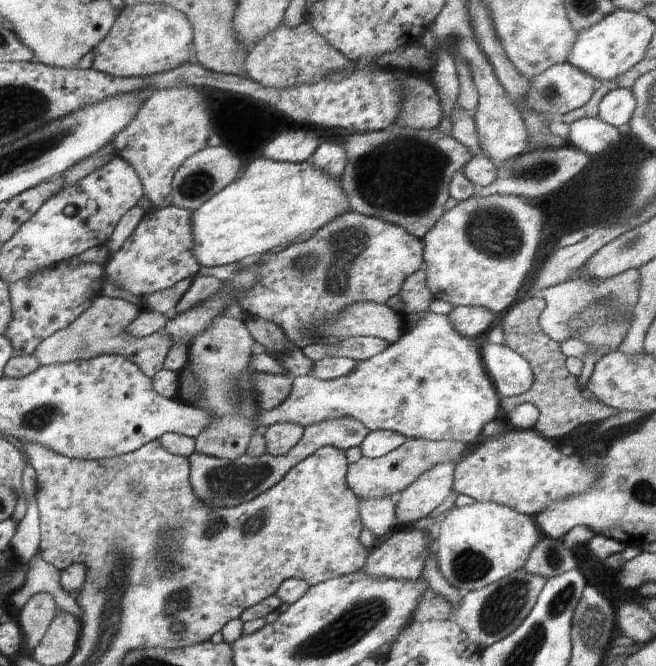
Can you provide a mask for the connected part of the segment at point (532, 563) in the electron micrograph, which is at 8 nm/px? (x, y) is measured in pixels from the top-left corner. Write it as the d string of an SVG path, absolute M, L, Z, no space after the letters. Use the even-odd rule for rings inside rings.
M541 534L538 544L530 551L524 570L533 575L549 578L577 568L577 559L565 547L563 541Z

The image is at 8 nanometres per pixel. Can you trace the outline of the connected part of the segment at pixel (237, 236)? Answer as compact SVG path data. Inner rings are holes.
M256 158L247 165L246 171L236 182L207 200L191 214L191 227L194 237L193 253L201 266L219 267L244 257L272 253L287 246L308 240L324 225L328 225L349 208L349 198L338 177L333 177L319 169L314 163L285 163L269 158Z

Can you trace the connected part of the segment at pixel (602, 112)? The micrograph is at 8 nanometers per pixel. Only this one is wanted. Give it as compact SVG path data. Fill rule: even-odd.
M617 88L608 92L600 101L597 117L624 131L636 108L631 89Z

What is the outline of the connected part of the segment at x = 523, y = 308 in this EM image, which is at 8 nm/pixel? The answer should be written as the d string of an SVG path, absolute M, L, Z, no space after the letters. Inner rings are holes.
M534 294L518 302L501 320L505 345L529 362L535 381L525 393L517 397L502 397L499 399L499 404L506 412L521 402L534 404L539 410L539 419L533 426L534 430L538 431L540 436L545 439L554 441L572 434L578 426L601 423L602 420L614 416L618 411L615 408L607 407L604 403L590 402L583 398L577 377L568 373L568 369L564 365L567 356L562 354L560 345L543 333L540 328L539 316L544 307L545 300Z

